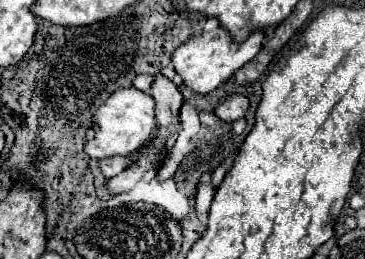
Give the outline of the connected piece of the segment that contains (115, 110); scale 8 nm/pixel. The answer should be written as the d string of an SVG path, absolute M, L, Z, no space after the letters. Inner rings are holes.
M117 88L93 114L93 130L95 138L85 144L85 152L89 158L99 160L107 156L129 156L135 152L145 140L155 132L155 102L149 94L137 88Z

